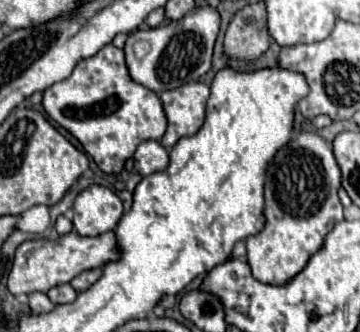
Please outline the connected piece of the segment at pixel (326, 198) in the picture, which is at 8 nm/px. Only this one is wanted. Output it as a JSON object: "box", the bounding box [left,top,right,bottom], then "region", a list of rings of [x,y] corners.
{"box":[246,131,344,285],"region":[[[302,131],[276,153],[268,165],[264,187],[266,227],[258,235],[246,239],[248,265],[258,281],[274,285],[288,283],[298,271],[302,271],[306,259],[322,247],[322,239],[332,231],[334,223],[344,219],[338,187],[340,167],[330,145],[318,133]]]}

